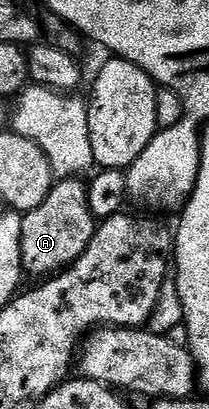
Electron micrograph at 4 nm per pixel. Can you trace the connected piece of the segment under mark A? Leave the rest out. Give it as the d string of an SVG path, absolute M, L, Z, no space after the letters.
M61 179L30 213L21 217L21 267L26 274L45 279L78 261L97 234L98 218L89 206L89 187L81 179Z

